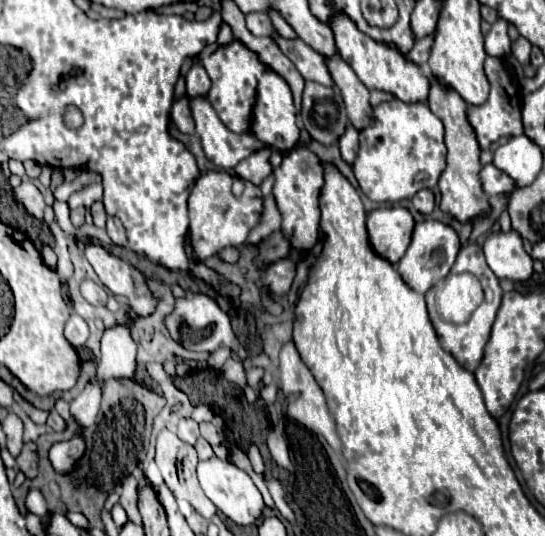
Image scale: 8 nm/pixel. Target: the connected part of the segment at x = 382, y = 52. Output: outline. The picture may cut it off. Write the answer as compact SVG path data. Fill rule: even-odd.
M348 16L332 18L330 28L334 30L336 48L338 48L340 58L346 64L352 66L352 70L362 80L362 84L366 84L370 90L390 92L394 98L398 98L406 104L416 104L416 102L426 102L428 100L430 76L426 76L418 64L414 64L410 60L404 60L404 56L398 50L394 50L390 46L384 46L384 44L372 40L370 36L362 34L356 28L356 24L352 24L352 20L348 20Z

